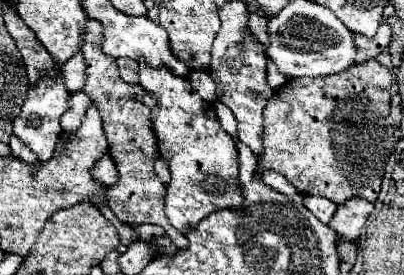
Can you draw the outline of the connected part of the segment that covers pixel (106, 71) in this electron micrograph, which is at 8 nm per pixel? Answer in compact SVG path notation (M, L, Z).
M87 18L87 32L81 52L85 54L87 62L87 82L83 92L91 96L93 104L99 108L103 118L103 130L109 142L109 152L119 170L119 182L111 186L107 198L109 208L117 216L117 220L125 224L157 224L167 230L167 236L177 248L187 248L187 238L177 234L175 228L169 228L165 214L163 214L163 198L165 198L165 184L153 170L157 158L157 140L151 128L151 110L143 104L143 88L139 84L125 84L119 76L117 60L103 54L103 24L95 18Z

